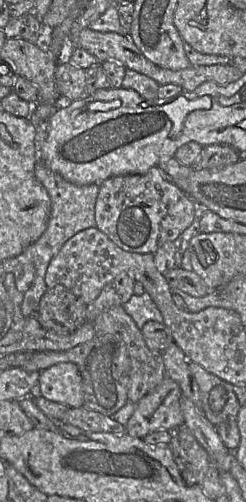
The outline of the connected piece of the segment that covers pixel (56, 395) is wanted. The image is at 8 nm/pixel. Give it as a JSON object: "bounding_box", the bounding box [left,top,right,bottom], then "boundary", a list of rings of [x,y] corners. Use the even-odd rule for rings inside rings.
{"bounding_box":[38,363,84,408],"boundary":[[[74,363],[55,364],[40,372],[38,381],[45,399],[70,408],[84,406],[82,377]]]}

